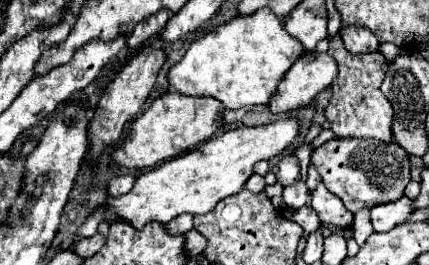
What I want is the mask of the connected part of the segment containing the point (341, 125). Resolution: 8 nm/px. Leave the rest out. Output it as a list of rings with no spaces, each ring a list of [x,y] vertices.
[[[339,35],[329,37],[329,51],[327,51],[337,67],[339,73],[331,83],[331,99],[323,111],[325,119],[331,123],[331,131],[335,139],[345,137],[371,137],[371,139],[391,139],[391,121],[393,121],[393,107],[387,97],[381,93],[381,83],[389,69],[385,57],[375,53],[361,53],[353,55],[345,49]]]

